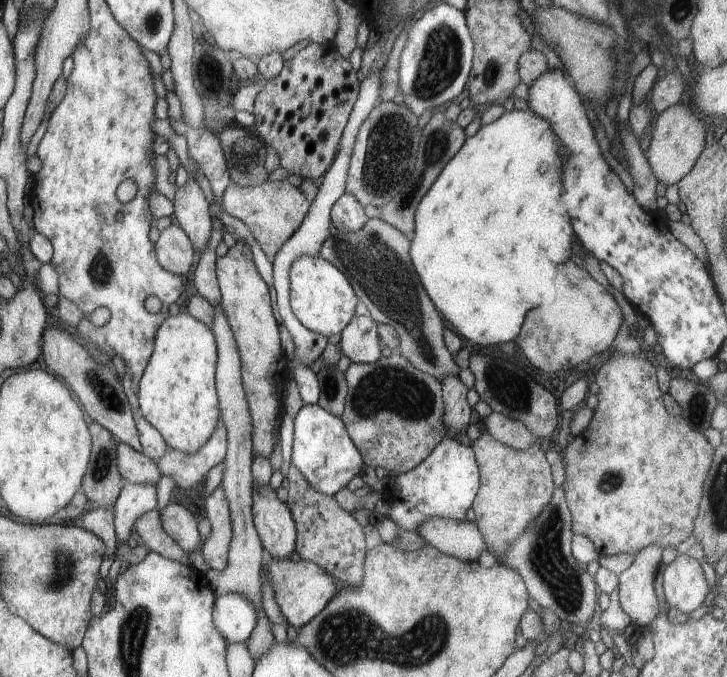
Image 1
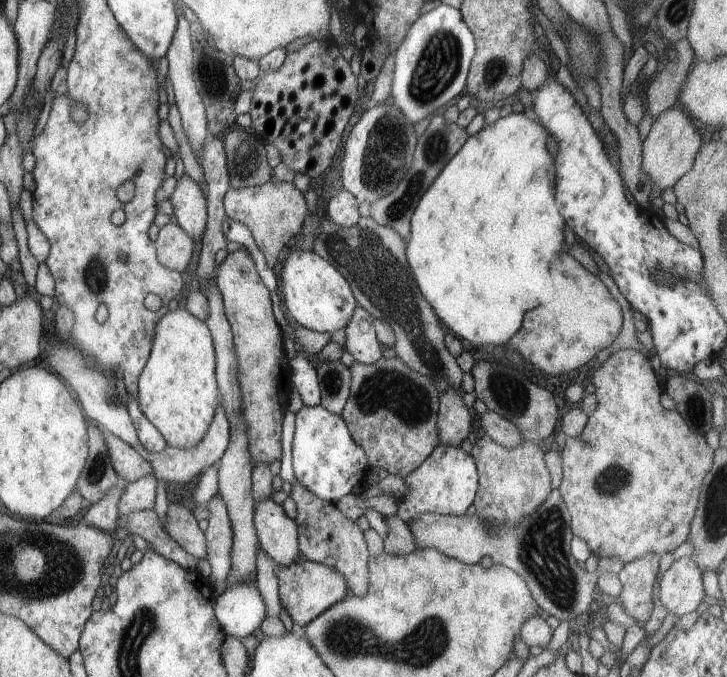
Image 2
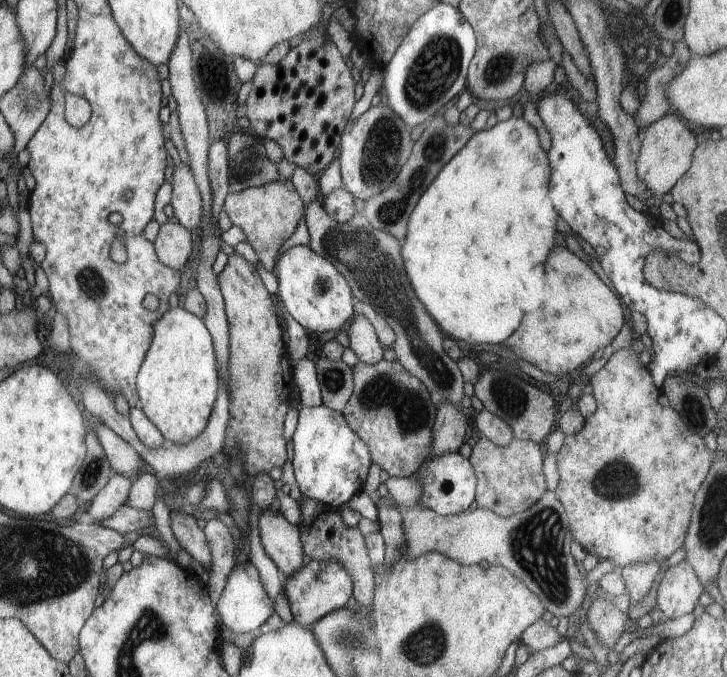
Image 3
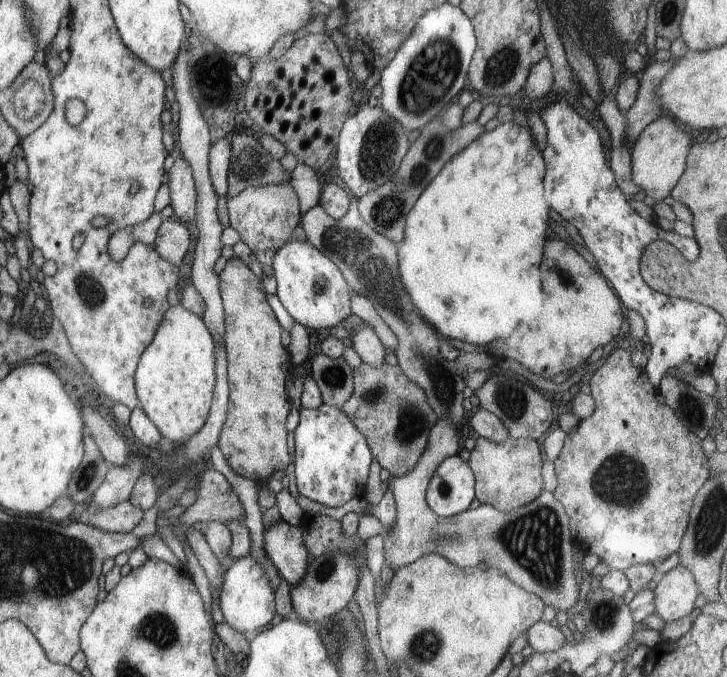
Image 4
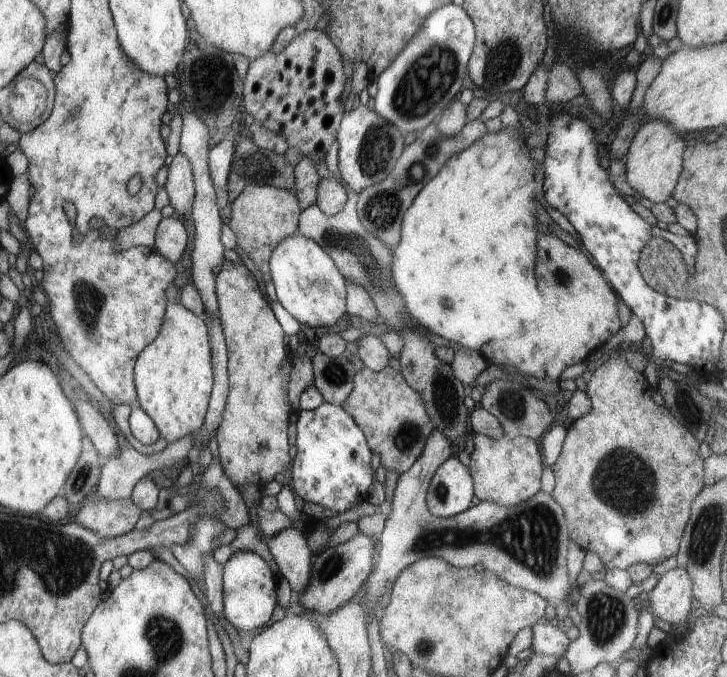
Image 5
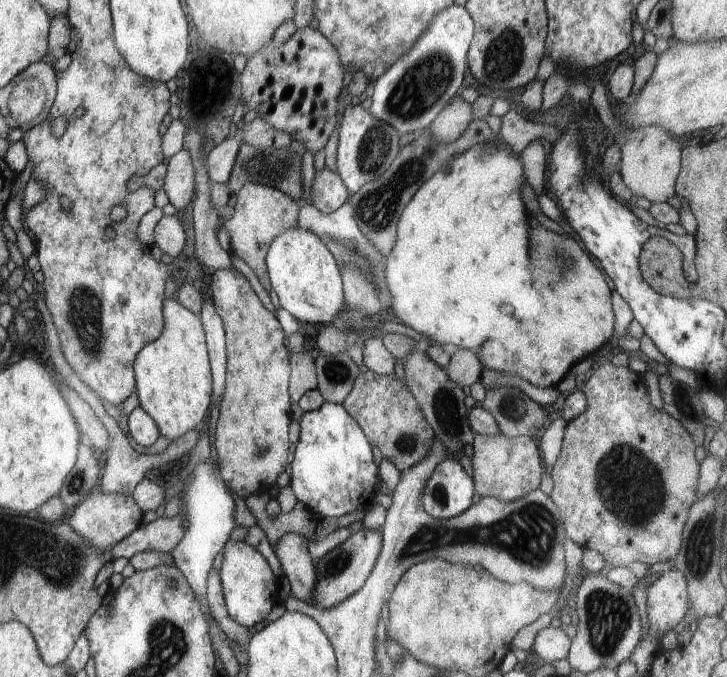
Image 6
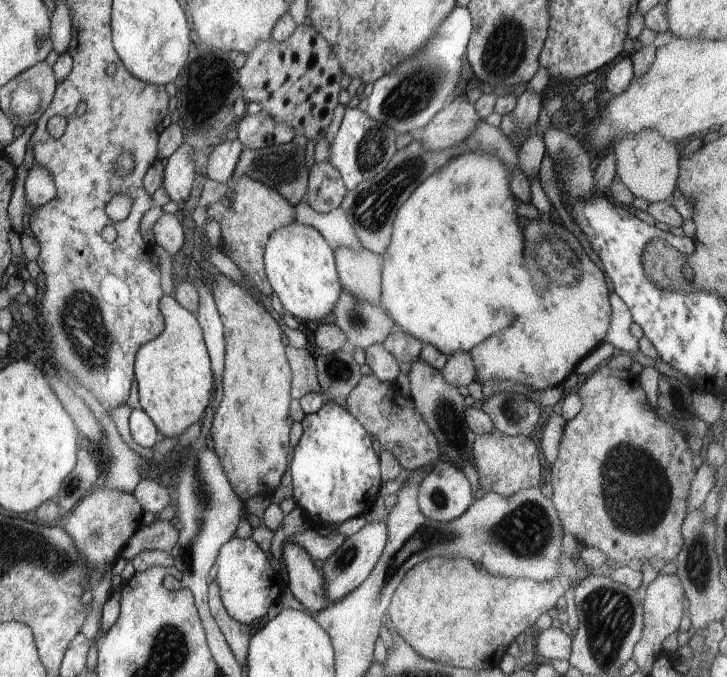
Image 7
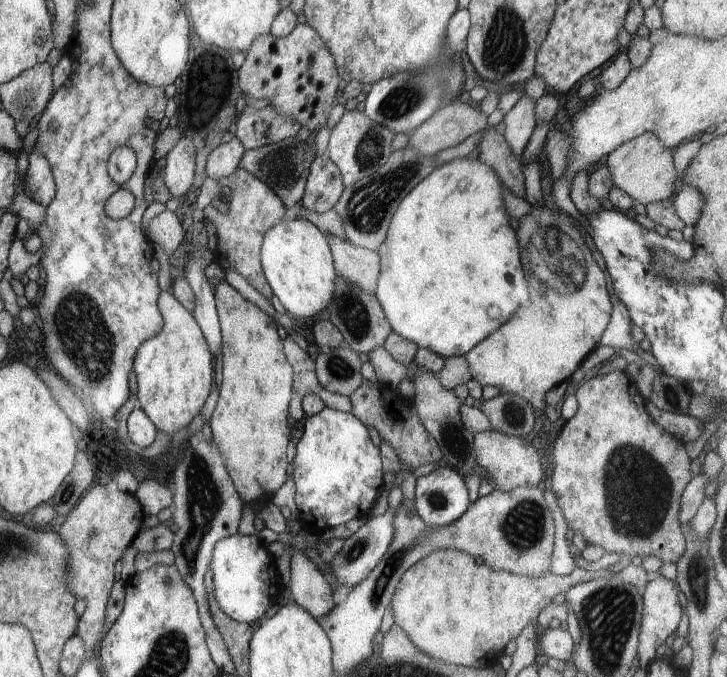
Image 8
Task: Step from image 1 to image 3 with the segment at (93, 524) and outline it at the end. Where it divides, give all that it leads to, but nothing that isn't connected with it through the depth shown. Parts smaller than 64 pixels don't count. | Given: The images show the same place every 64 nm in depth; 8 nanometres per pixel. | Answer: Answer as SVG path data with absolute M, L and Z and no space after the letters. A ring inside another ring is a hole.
M113 473L109 482L91 500L87 508L87 514L93 519L93 523L101 522L115 512L116 508L123 505L123 500L129 492L133 479L121 474Z

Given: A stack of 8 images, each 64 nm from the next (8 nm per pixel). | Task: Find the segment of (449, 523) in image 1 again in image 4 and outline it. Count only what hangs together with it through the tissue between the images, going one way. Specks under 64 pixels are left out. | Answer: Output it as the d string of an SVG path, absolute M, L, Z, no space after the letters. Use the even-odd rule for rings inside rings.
M436 418L417 464L407 474L389 477L386 481L396 509L393 524L382 536L385 564L395 571L425 554L437 554L458 567L471 568L479 561L485 562L488 567L503 572L511 584L538 596L544 606L551 606L555 612L567 612L581 599L586 579L598 581L610 568L600 560L596 572L586 578L572 568L573 542L567 514L552 493L543 490L537 498L511 512L499 512L480 504L447 518L437 516L425 504L424 490L433 470L441 460L459 452L458 439L459 428L455 428L449 418Z

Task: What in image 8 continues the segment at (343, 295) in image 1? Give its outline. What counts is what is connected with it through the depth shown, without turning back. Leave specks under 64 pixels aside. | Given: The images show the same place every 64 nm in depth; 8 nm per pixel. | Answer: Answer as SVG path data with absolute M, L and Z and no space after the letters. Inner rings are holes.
M297 217L281 219L263 234L259 256L272 294L287 313L299 318L323 316L333 298L336 272L326 236L316 226Z

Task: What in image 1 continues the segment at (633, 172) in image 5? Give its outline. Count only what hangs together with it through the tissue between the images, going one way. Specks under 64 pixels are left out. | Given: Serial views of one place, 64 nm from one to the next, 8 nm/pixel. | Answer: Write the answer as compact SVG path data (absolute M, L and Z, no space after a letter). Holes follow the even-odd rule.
M683 100L668 106L665 110L655 115L651 124L651 138L647 144L644 156L653 172L657 182L665 186L679 182L691 168L705 144L705 126L701 120L693 115L687 101Z

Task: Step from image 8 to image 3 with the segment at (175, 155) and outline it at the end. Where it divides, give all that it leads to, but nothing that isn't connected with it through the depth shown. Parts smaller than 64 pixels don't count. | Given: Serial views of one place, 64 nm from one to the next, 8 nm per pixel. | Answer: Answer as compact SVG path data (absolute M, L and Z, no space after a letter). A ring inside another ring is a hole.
M180 162L174 166L172 177L170 205L173 215L189 232L201 228L201 198L190 168Z

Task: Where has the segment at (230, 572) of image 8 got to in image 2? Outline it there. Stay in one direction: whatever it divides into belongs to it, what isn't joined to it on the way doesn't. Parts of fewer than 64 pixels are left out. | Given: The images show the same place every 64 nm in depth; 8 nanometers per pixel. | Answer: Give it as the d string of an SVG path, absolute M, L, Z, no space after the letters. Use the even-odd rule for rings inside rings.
M235 582L213 598L213 610L224 635L245 638L254 634L266 617L265 604L256 586Z

